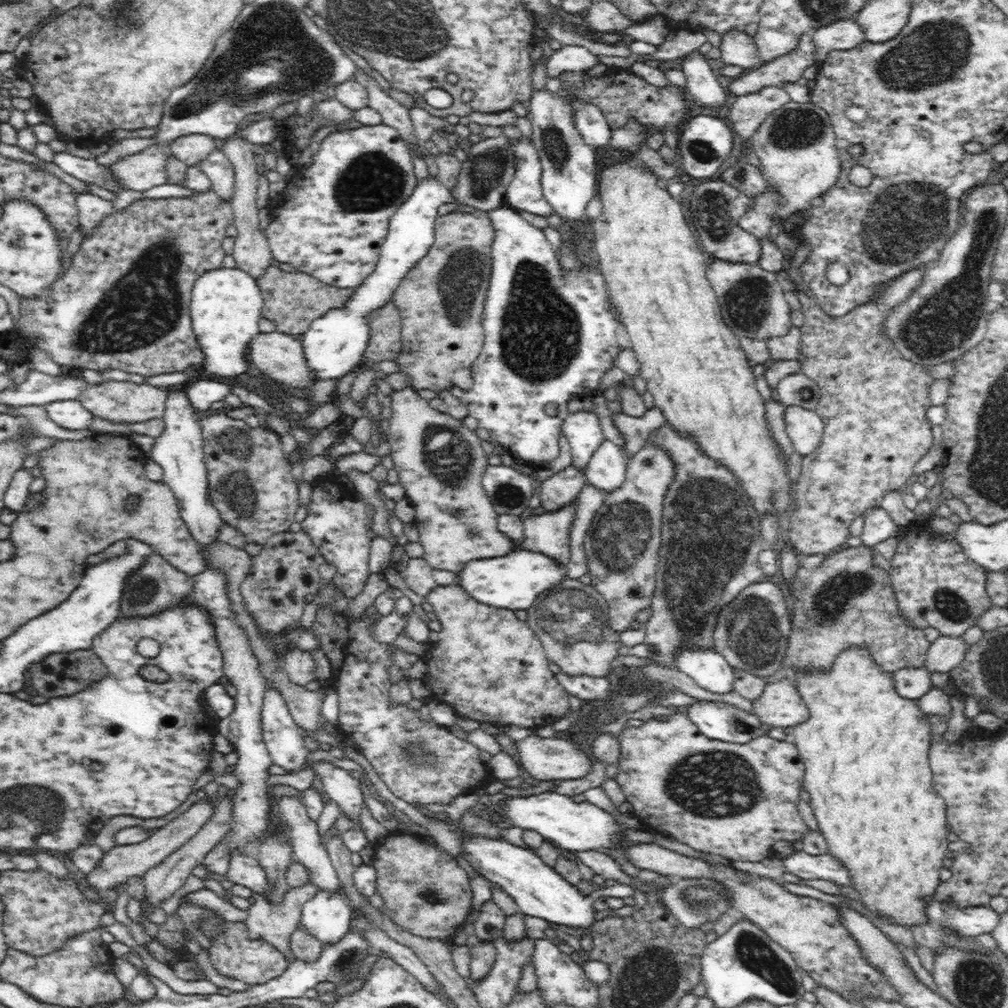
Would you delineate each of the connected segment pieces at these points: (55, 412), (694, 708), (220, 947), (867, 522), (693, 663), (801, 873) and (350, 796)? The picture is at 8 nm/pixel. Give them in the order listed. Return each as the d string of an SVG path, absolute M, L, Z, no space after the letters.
M78 399L51 402L43 407L50 420L66 430L88 430L94 418Z
M697 700L692 706L686 706L686 717L708 738L724 742L744 744L765 734L763 723L755 714L726 702Z
M228 922L224 924L224 936L214 940L210 946L209 958L214 968L224 976L242 980L246 984L261 985L285 972L288 960L265 939L254 939L245 922Z
M880 506L875 507L864 519L861 544L869 547L897 536L899 524Z
M678 650L677 668L696 681L698 686L716 694L726 694L733 690L734 668L715 650Z
M795 851L791 856L784 858L783 864L786 872L795 874L801 879L822 878L822 880L830 880L840 886L850 886L850 876L847 876L846 868L839 865L839 862L830 854L812 856L804 851Z
M328 762L314 763L313 768L328 798L338 804L339 812L347 814L349 818L358 818L364 804L361 783L349 771Z

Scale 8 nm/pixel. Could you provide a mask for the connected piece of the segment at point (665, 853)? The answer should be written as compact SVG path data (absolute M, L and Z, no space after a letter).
M648 842L626 844L628 850L622 852L626 860L642 870L654 870L662 876L680 876L680 878L714 878L726 886L732 894L732 907L736 906L744 918L758 924L758 928L766 933L768 940L776 941L785 948L796 961L796 964L807 972L819 986L824 986L832 992L837 992L846 1000L862 1003L862 998L883 998L901 1002L898 991L888 982L886 975L870 965L860 951L858 941L850 931L842 925L838 909L830 903L808 896L795 895L786 892L776 880L768 877L754 876L750 878L746 872L736 872L736 869L724 866L710 865L704 859L692 859L680 855L668 848Z

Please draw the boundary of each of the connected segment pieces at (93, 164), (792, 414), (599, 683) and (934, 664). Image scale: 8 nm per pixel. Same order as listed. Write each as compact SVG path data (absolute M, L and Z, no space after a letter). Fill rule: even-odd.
M66 151L58 152L54 156L53 163L66 174L84 183L106 188L110 192L120 190L121 183L111 174L111 170L106 166L101 166L94 159L90 159L87 154L83 158L78 158Z
M790 405L785 407L784 418L788 438L798 454L806 457L821 444L824 423L815 410Z
M562 671L555 674L557 681L568 691L570 696L576 696L583 702L608 700L610 682L604 678L593 676L568 676Z
M940 636L929 646L924 669L930 675L932 672L950 672L964 661L968 648L960 637Z

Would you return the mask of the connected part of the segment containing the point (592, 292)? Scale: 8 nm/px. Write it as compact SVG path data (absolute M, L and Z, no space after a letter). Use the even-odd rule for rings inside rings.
M507 201L485 216L492 221L495 231L491 277L481 318L485 340L472 366L473 387L462 390L453 386L448 392L457 395L468 414L476 418L478 427L487 430L492 440L527 464L538 467L556 460L560 454L558 435L564 418L569 415L567 406L572 396L598 389L601 379L614 367L612 362L623 349L616 338L620 321L614 311L606 309L610 299L604 287L605 278L596 267L583 266L583 278L562 269L543 230L530 225ZM550 404L558 406L556 416L546 412Z

